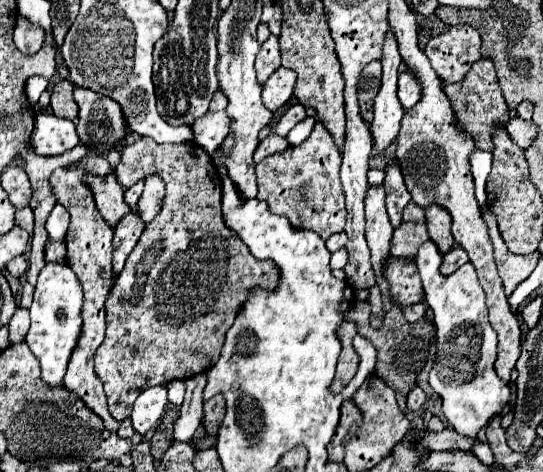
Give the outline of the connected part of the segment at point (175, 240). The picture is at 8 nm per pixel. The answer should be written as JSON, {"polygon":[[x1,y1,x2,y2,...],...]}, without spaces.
{"polygon":[[140,137,124,147,122,161,114,173,125,188,154,173,166,185,160,215,144,229,106,299,106,337,94,355,94,371,104,383,108,411,116,421,124,421,132,413,134,399,144,389,208,371,218,361,224,335,242,309,248,291,256,285,276,289,280,275,272,261,254,259,244,241,226,227,220,211,222,185,216,167,212,165,212,157,196,143,160,145,150,137]]}

